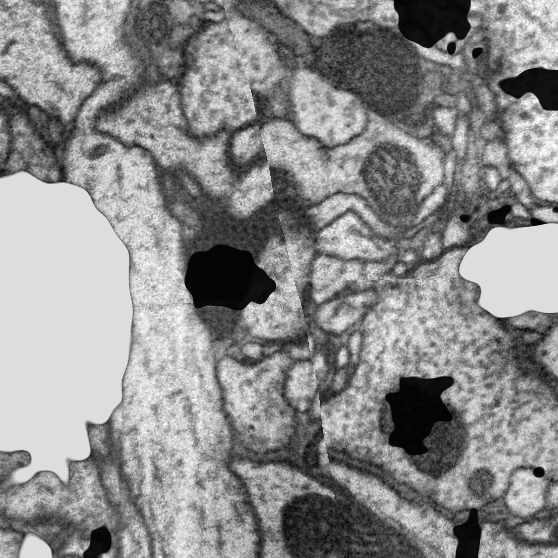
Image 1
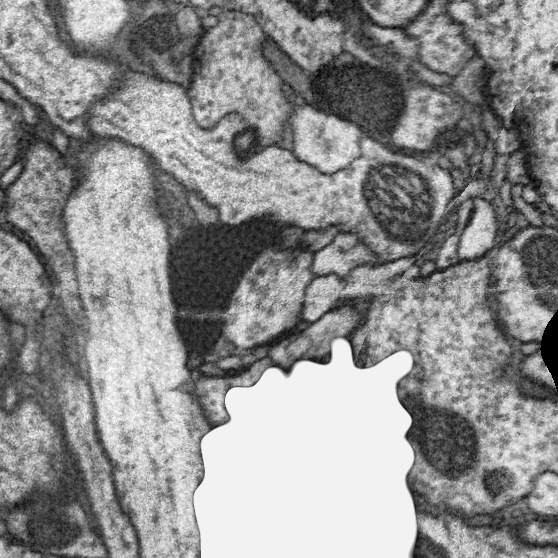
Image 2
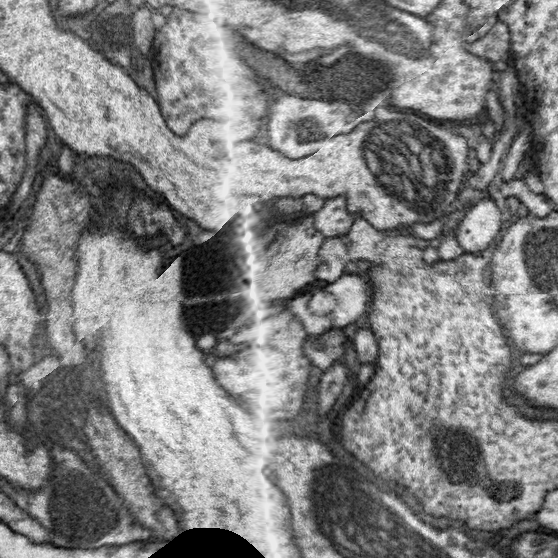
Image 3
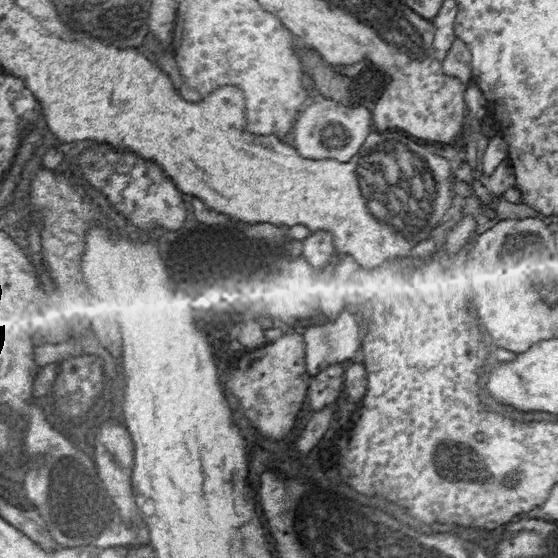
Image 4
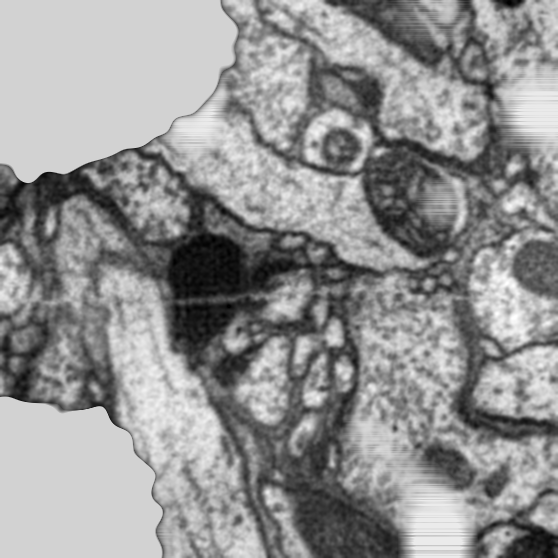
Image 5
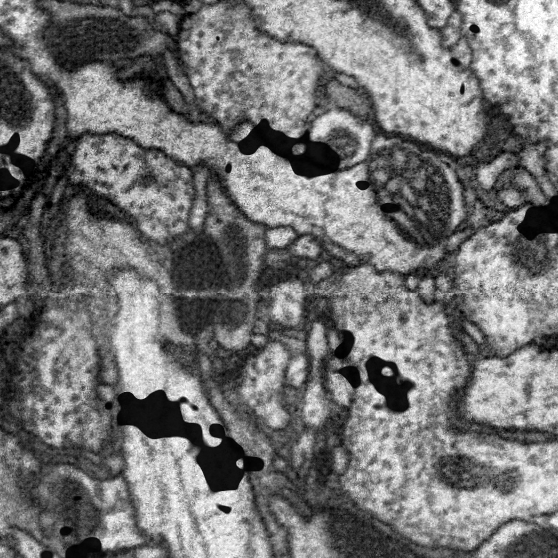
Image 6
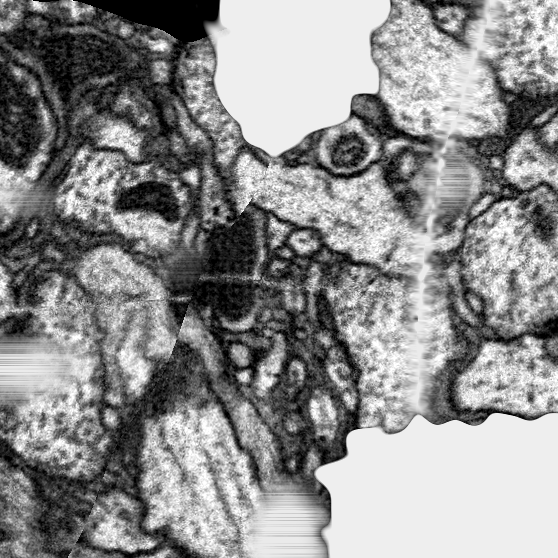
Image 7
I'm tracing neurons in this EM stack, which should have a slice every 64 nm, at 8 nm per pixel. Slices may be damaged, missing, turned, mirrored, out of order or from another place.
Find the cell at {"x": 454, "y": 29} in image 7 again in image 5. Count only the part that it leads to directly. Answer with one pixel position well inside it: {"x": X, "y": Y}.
{"x": 440, "y": 1}

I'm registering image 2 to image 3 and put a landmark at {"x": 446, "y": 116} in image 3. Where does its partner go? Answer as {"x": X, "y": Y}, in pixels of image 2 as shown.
{"x": 429, "y": 150}

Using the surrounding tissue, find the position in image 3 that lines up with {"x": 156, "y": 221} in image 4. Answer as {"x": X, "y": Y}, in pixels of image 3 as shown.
{"x": 157, "y": 246}

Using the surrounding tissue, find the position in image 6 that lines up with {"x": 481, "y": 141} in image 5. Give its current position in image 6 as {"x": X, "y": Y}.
{"x": 469, "y": 129}

